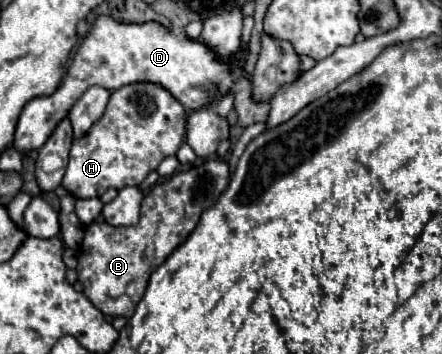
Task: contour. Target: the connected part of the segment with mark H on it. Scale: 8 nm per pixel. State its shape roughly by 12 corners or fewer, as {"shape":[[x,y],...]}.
{"shape":[[163,86],[115,90],[73,138],[75,198],[141,184],[185,134]]}

